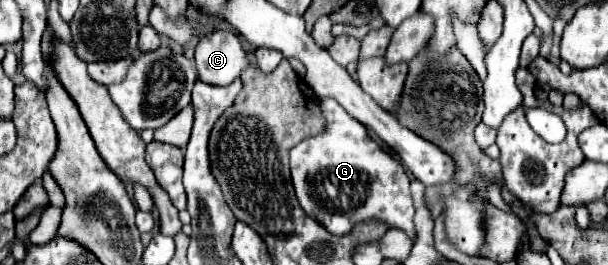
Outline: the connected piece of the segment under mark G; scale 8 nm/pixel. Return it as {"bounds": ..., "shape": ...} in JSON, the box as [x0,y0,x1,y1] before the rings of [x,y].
{"bounds":[291,99,415,237],"shape":[[[323,99],[321,109],[327,117],[327,131],[307,137],[291,149],[291,177],[303,211],[335,235],[343,235],[355,223],[375,217],[413,237],[415,209],[403,165],[385,153],[369,137],[365,125],[347,115],[335,99]]]}

